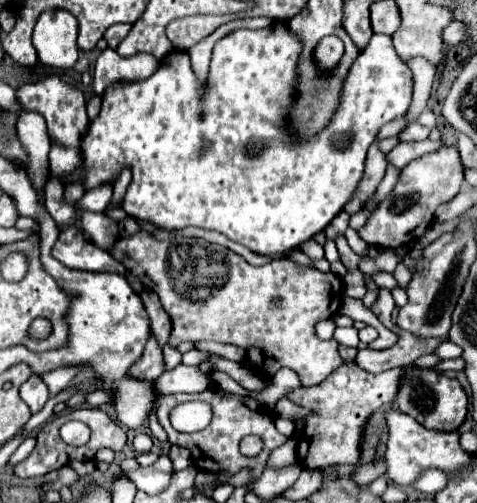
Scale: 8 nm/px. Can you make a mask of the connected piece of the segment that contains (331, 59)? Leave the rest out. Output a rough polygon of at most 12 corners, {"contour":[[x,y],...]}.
{"contour":[[337,36],[321,38],[315,60],[321,70],[333,68],[343,54]]}

